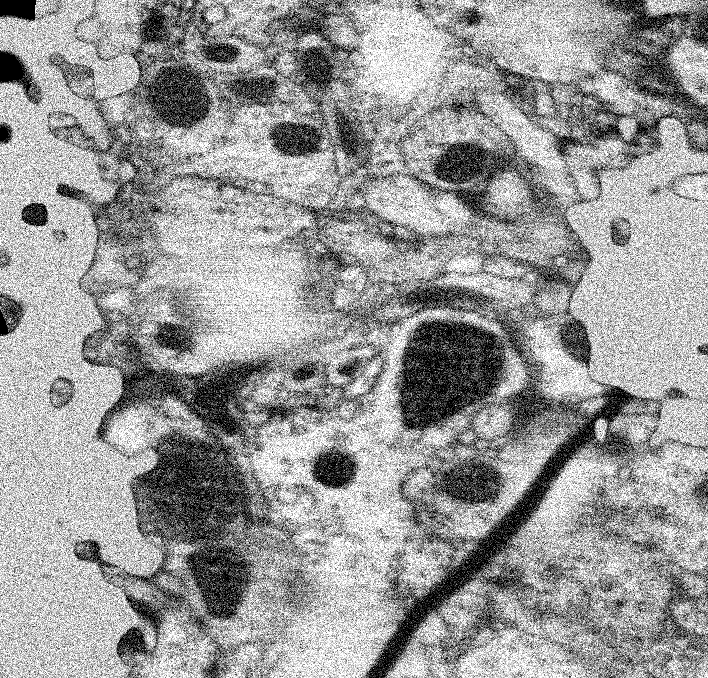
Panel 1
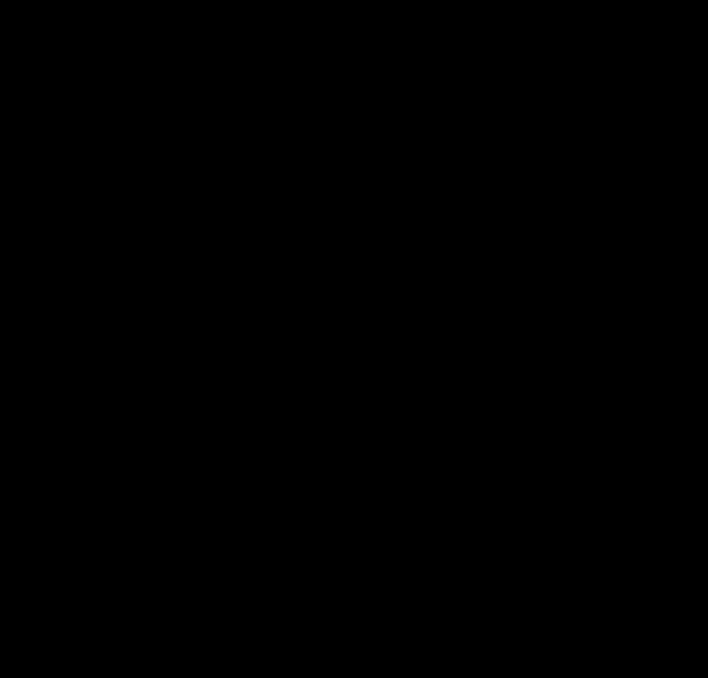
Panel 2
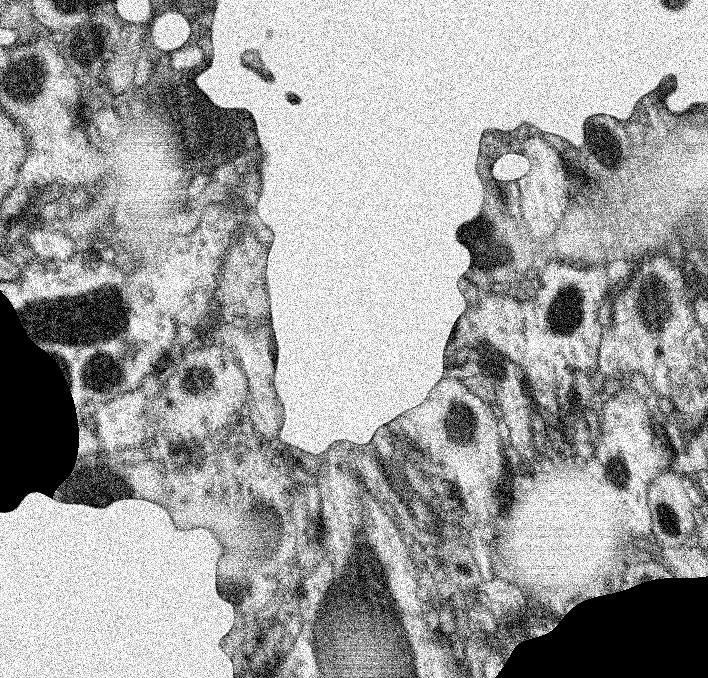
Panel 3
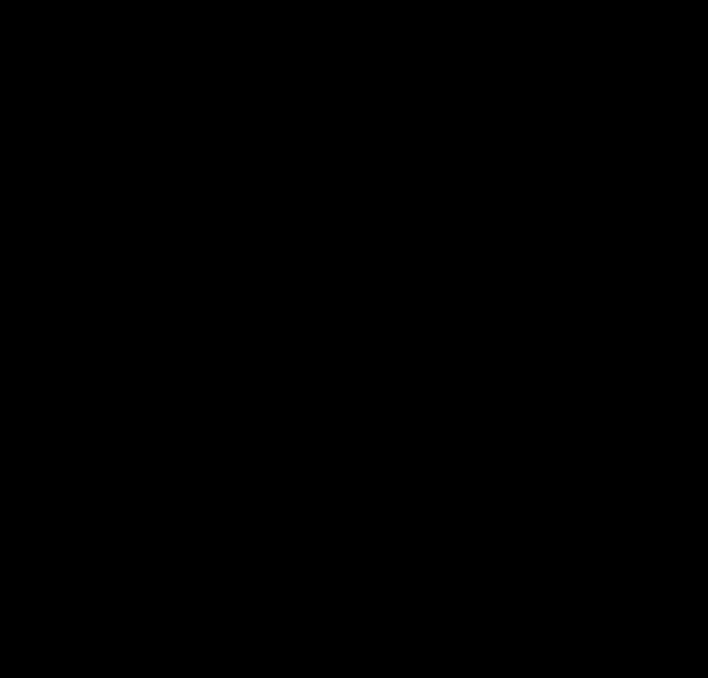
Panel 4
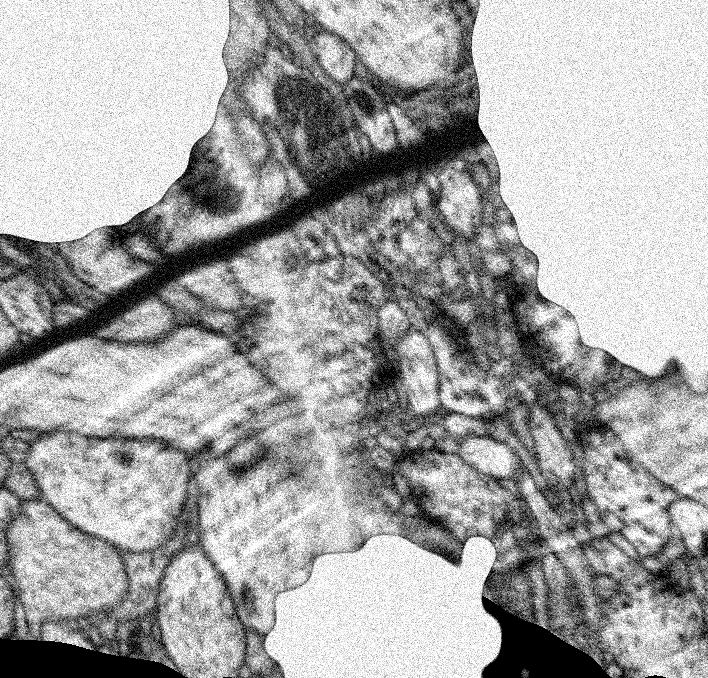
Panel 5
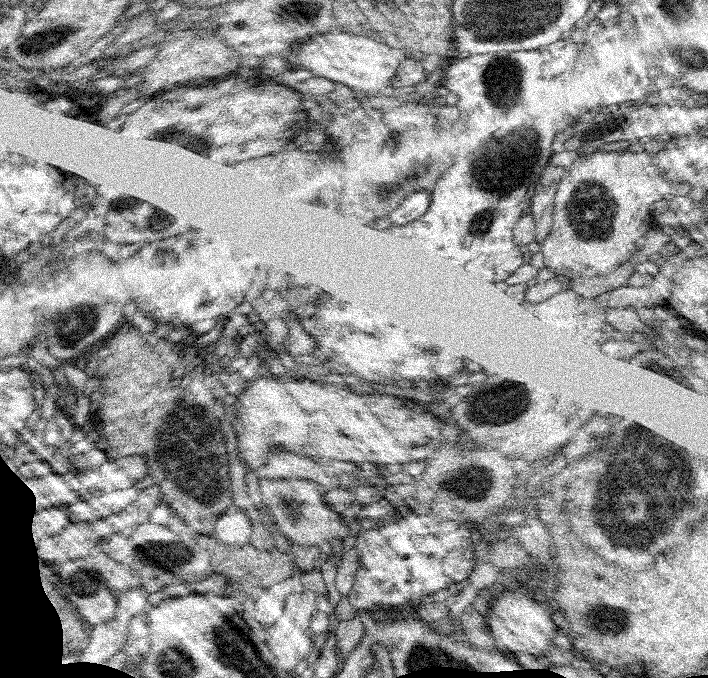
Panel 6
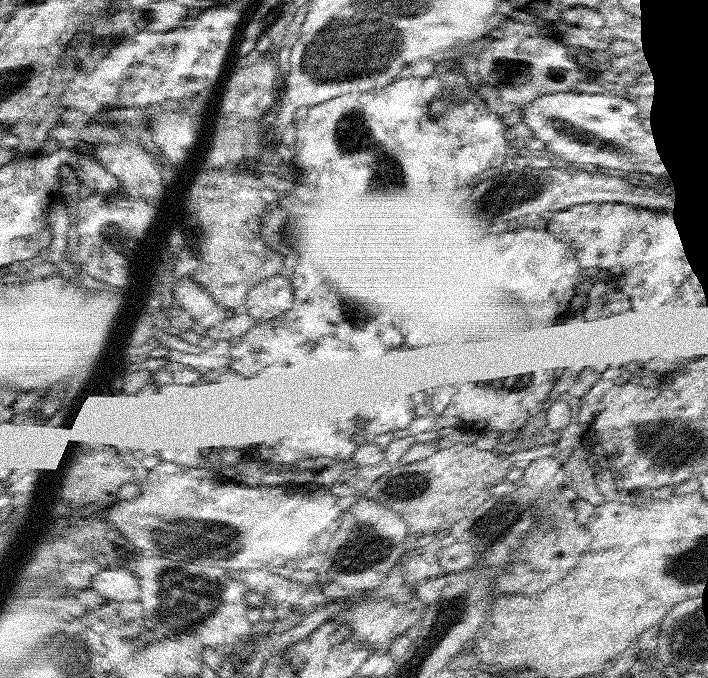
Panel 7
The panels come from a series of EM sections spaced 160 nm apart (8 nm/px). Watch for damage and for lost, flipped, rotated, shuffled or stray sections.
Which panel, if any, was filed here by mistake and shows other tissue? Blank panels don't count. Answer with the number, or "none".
5

